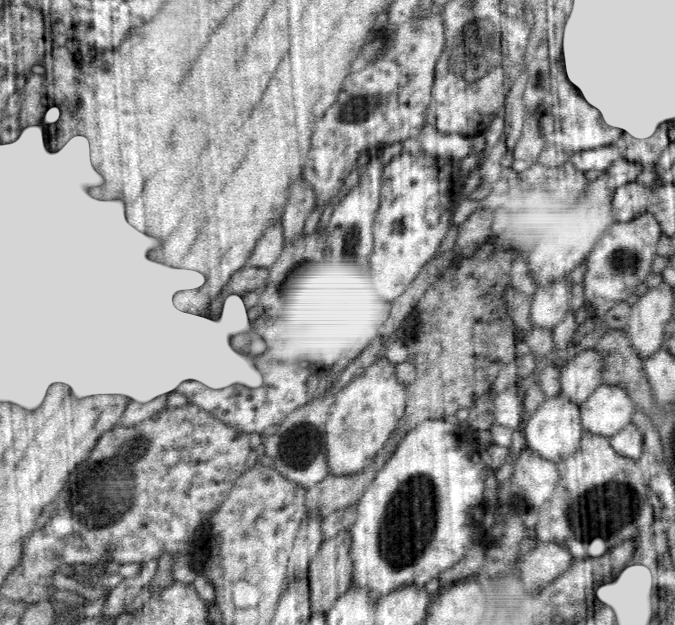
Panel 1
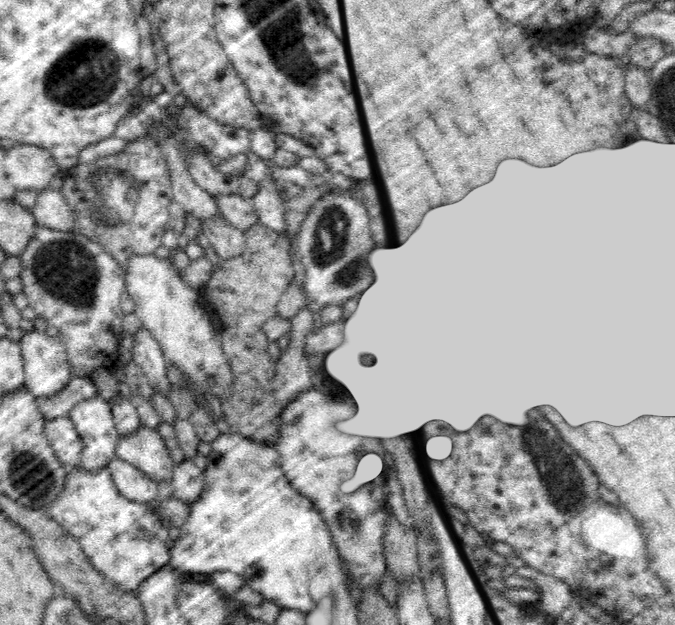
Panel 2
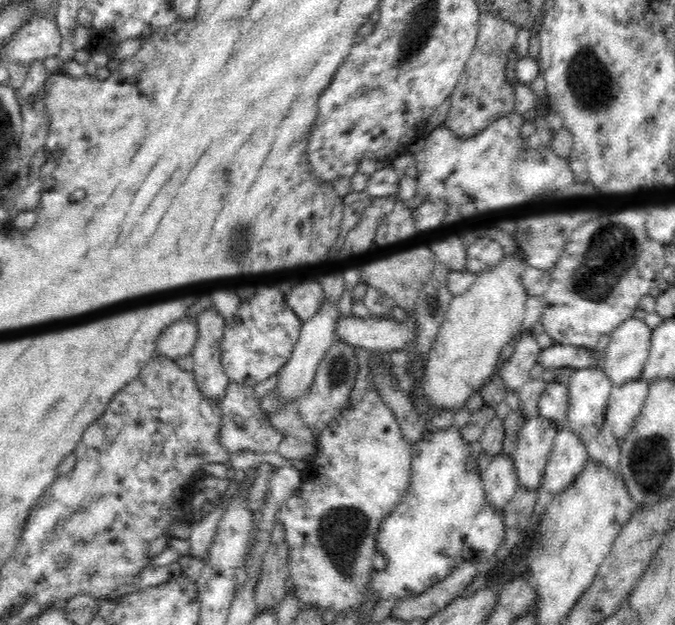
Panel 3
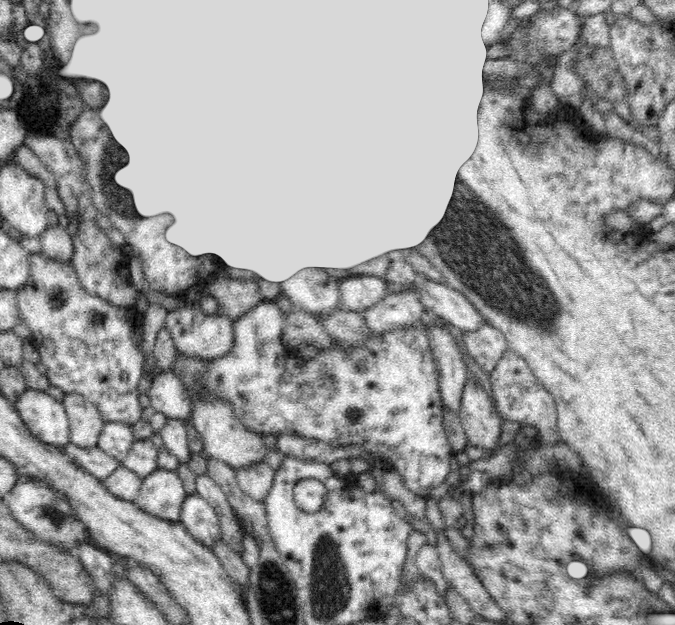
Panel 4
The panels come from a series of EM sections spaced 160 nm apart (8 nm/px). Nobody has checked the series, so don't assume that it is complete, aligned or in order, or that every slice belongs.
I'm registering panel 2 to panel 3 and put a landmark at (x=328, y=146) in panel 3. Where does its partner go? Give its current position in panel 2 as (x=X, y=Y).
(x=349, y=121)

